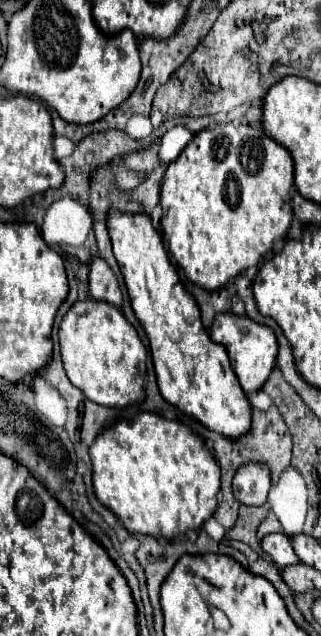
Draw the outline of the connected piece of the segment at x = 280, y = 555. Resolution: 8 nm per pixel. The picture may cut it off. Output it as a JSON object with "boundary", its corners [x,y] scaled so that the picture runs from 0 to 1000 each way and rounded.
{"boundary":[[[835,840],[816,849],[816,862],[860,887],[872,887],[872,893],[891,893],[891,890],[935,884],[935,877],[922,874],[922,868],[903,855],[903,846],[885,840]]]}

